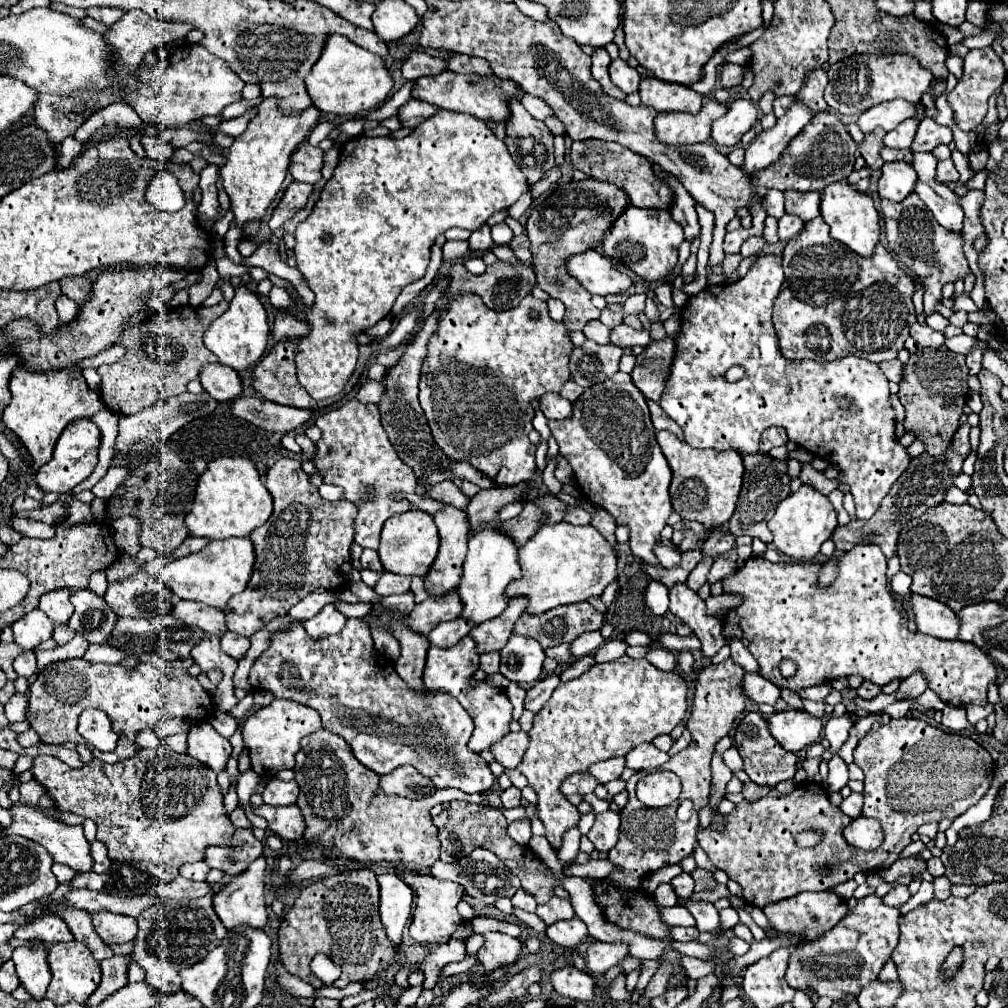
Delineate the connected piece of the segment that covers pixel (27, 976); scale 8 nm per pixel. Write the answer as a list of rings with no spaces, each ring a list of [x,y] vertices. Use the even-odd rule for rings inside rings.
[[[32,940],[32,948],[16,948],[12,954],[16,964],[16,974],[20,978],[22,988],[34,998],[44,1000],[48,984],[50,984],[50,968],[46,964],[46,948],[42,942]]]

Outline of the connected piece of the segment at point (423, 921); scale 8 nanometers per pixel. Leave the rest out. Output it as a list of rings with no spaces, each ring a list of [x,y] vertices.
[[[398,868],[398,874],[402,876],[402,880],[406,880],[412,886],[416,894],[416,908],[414,908],[414,918],[410,924],[410,936],[420,944],[446,944],[452,938],[452,934],[458,930],[458,926],[464,924],[464,918],[456,910],[456,904],[464,896],[464,888],[458,886],[456,882],[438,880],[430,874],[418,876],[410,872],[402,872],[400,868]]]

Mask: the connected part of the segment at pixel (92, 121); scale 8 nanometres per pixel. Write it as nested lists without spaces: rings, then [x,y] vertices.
[[[116,102],[94,112],[74,134],[76,140],[88,140],[102,126],[120,126],[120,128],[142,128],[142,120],[138,114],[124,102]]]

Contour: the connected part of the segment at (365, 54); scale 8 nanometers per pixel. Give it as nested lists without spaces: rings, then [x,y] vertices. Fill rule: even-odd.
[[[330,36],[322,50],[322,56],[306,76],[306,88],[312,102],[322,110],[336,116],[356,116],[368,112],[386,102],[394,86],[392,74],[384,60],[360,46],[346,36]]]

